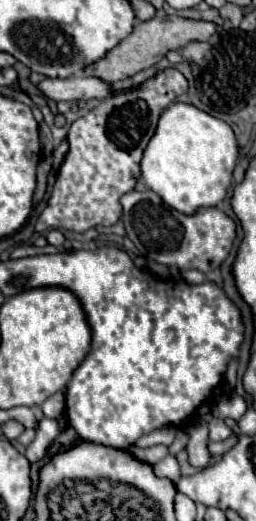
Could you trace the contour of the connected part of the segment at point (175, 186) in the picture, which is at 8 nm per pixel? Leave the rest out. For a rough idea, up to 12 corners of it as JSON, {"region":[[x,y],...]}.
{"region":[[172,103],[142,177],[184,215],[216,207],[238,159],[234,131]]}

